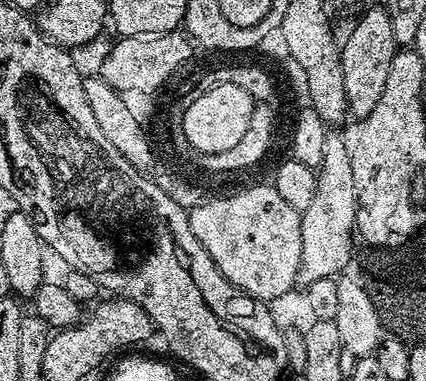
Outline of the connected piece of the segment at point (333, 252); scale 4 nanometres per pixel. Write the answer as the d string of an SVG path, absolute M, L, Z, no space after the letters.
M327 127L327 141L324 142L324 162L318 169L318 180L316 197L312 204L302 213L301 226L301 270L299 279L305 284L310 285L314 281L324 278L331 278L339 275L352 258L352 236L356 234L356 212L358 210L356 188L354 186L354 173L352 171L352 155L349 143L345 142L339 127Z

